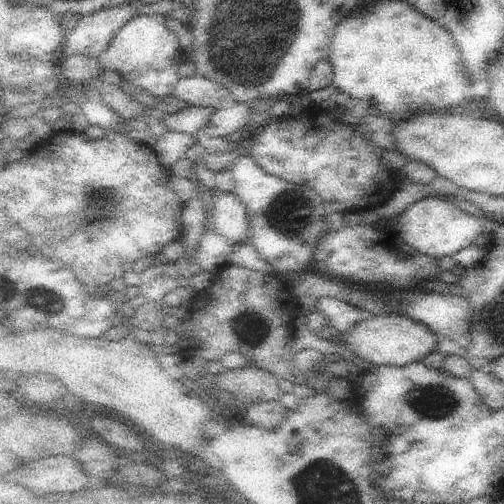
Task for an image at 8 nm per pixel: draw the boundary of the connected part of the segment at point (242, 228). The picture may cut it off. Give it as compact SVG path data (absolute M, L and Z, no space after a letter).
M216 187L207 196L217 234L226 237L232 246L250 240L250 220L244 204L233 193L224 194Z

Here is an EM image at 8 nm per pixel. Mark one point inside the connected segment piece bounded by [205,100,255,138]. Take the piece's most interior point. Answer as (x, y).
(224, 122)

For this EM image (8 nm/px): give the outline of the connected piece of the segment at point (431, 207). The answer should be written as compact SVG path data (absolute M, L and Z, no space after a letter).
M439 196L425 197L406 210L399 218L399 236L403 242L418 252L442 260L448 256L456 256L458 252L471 246L477 236L482 235L484 224L458 206Z

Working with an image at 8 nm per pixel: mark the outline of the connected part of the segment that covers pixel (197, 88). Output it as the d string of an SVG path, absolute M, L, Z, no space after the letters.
M199 75L181 78L171 95L171 98L183 100L188 105L210 108L222 108L222 102L232 97L229 89Z

